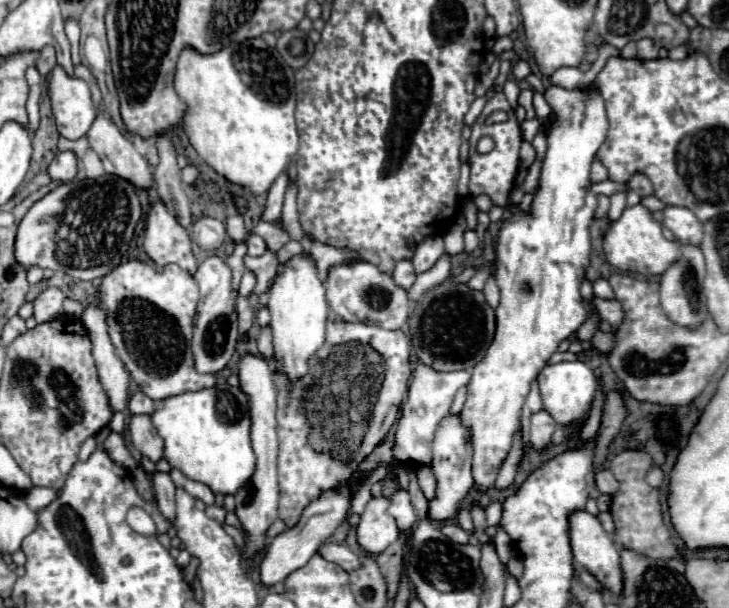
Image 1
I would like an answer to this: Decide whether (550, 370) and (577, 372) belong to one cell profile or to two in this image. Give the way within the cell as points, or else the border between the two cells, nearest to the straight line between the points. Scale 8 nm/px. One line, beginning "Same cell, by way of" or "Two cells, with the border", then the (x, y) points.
Same cell, by way of (574, 370)

